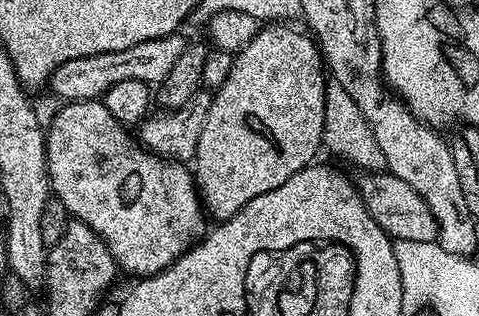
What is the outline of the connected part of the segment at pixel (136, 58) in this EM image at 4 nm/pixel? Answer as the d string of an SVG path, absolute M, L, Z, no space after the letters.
M175 32L158 39L146 39L146 43L134 43L134 47L126 47L126 51L106 51L98 55L86 55L82 59L70 59L54 70L50 89L61 97L61 102L67 103L103 98L104 93L110 91L114 83L122 83L122 79L158 83L166 79L166 74L174 68L174 62L182 55L186 41L180 36L179 32Z

